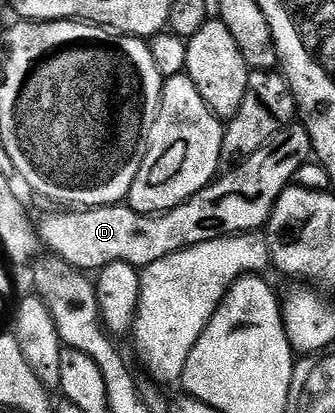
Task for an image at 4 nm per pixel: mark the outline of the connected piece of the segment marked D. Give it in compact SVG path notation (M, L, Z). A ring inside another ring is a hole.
M293 121L249 159L228 172L225 170L197 195L174 209L160 215L143 215L127 205L56 209L53 215L38 223L40 242L53 256L77 270L98 273L114 261L126 261L143 269L187 247L223 239L226 235L256 233L272 216L278 197L295 180L292 178L296 170L312 154L310 133L303 122Z

